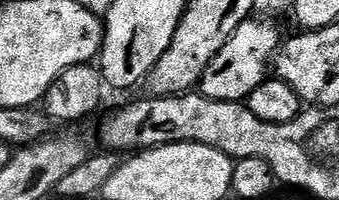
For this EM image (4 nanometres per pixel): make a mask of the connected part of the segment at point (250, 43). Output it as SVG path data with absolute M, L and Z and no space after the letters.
M271 18L243 20L241 26L237 26L233 30L233 34L225 42L225 46L221 46L221 50L217 50L213 62L209 62L209 66L205 66L203 76L197 85L198 91L204 96L221 102L246 101L248 94L262 80L268 79L269 69L275 59L275 51L279 49L281 43L279 28L275 23L276 21Z

